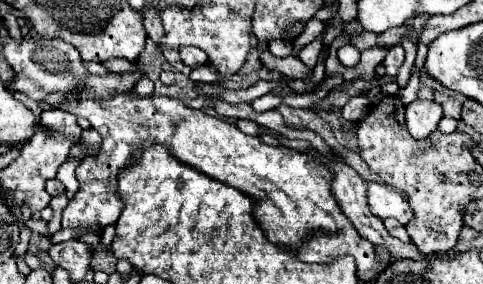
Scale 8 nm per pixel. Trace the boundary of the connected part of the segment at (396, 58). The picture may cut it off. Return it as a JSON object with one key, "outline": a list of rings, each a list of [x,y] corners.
{"outline":[[[394,46],[394,48],[388,52],[386,60],[384,60],[386,76],[388,76],[388,78],[394,78],[394,76],[398,74],[402,62],[404,62],[404,48],[402,48],[402,46]]]}

